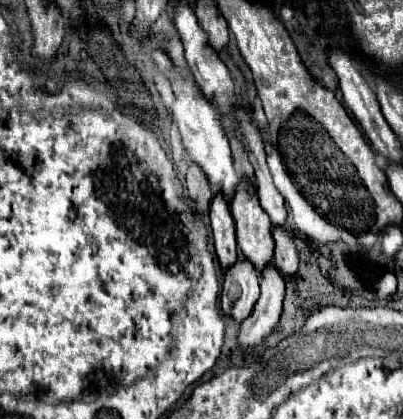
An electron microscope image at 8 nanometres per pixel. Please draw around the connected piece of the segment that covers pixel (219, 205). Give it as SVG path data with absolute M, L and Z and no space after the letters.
M215 195L211 203L211 229L213 229L213 245L219 259L221 269L227 269L237 259L237 243L235 243L235 225L229 211L229 203L223 195Z

